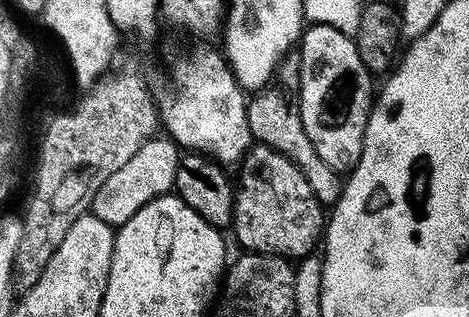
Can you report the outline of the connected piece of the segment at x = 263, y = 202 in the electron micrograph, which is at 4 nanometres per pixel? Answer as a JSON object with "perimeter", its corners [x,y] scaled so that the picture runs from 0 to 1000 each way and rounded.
{"perimeter":[[[550,451],[537,454],[505,543],[497,726],[516,782],[614,817],[665,808],[693,748],[693,653],[667,615],[659,565],[608,489]]]}

